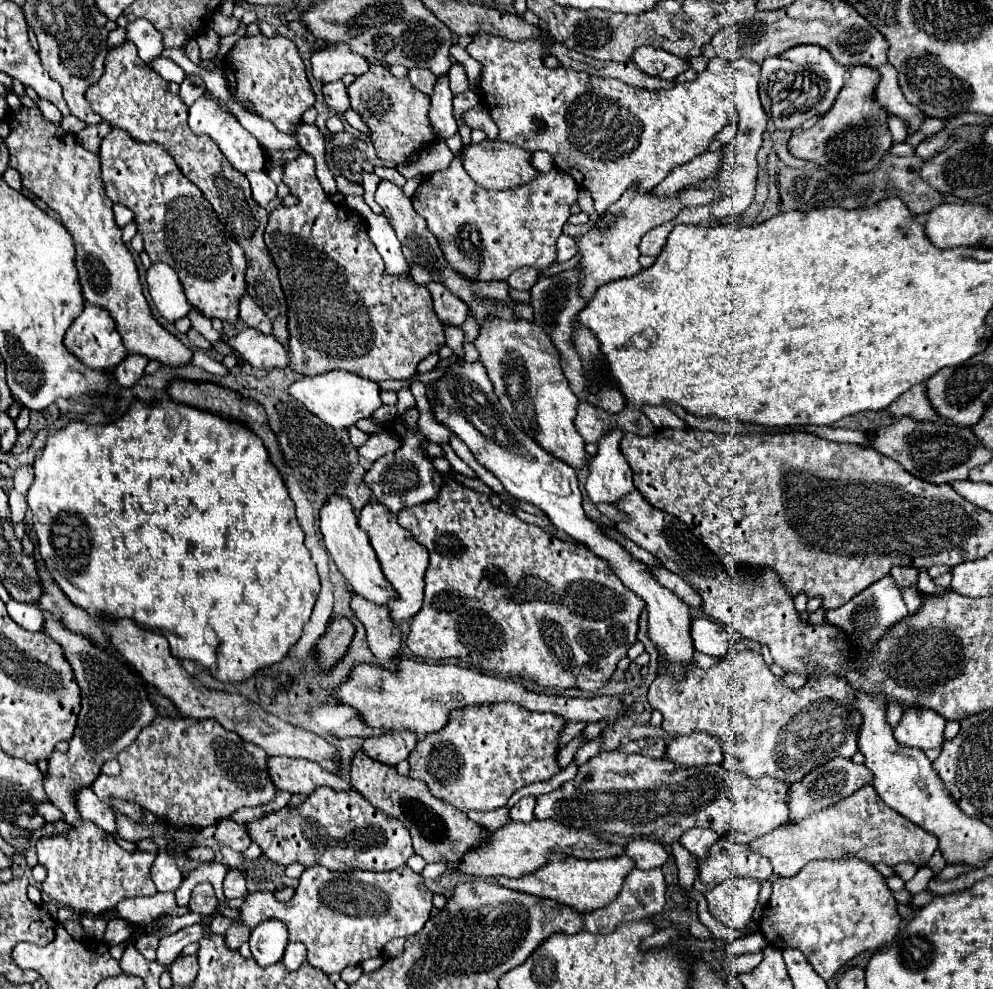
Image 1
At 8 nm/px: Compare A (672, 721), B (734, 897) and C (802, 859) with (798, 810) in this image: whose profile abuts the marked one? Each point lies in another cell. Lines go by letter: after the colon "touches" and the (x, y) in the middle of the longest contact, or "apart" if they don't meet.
A: touches (820, 765)
B: apart
C: touches (829, 805)

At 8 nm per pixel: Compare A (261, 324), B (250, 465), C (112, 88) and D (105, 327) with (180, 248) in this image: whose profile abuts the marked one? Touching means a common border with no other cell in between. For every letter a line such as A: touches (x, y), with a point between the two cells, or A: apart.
A: touches (239, 304)
B: apart
C: touches (201, 193)
D: apart

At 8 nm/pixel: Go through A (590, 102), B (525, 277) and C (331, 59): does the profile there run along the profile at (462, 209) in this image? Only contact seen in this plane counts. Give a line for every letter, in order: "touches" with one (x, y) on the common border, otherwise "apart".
A: touches (563, 171)
B: touches (521, 268)
C: apart

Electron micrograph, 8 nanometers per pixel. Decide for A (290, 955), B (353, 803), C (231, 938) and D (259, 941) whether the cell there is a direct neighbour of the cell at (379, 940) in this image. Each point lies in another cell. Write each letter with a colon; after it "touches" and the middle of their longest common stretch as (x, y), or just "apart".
A: touches (304, 946)
B: touches (354, 869)
C: touches (244, 924)
D: touches (279, 921)

